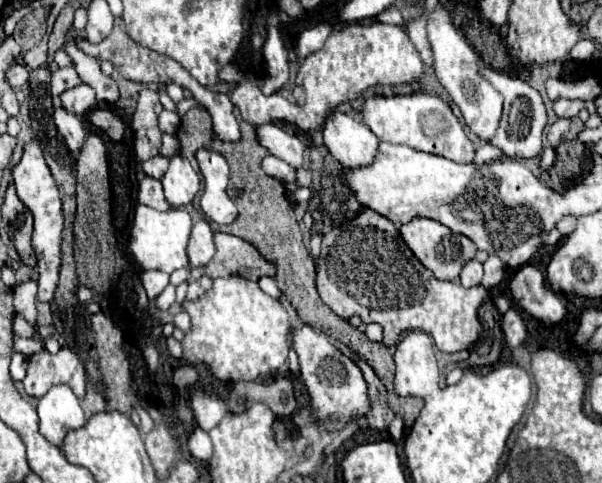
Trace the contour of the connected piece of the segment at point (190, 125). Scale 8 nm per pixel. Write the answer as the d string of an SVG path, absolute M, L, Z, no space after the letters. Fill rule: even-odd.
M192 107L184 117L182 123L178 127L178 141L180 141L180 155L188 157L190 161L196 161L196 149L200 147L212 147L216 151L220 151L228 165L230 165L230 177L232 177L232 189L242 187L244 195L240 199L236 199L236 207L238 207L238 217L234 223L224 225L224 227L214 227L216 231L224 231L230 235L236 235L240 239L248 239L248 243L252 243L260 255L264 255L264 259L268 259L270 263L276 263L276 275L274 281L278 283L280 291L282 291L282 267L290 267L290 275L286 275L284 279L284 295L290 299L292 307L296 309L298 317L308 323L314 329L320 329L324 333L328 333L332 339L338 339L342 343L346 343L352 351L356 351L380 377L380 381L386 385L394 411L400 413L404 417L406 427L412 427L412 423L416 421L420 409L424 407L424 401L420 399L410 399L410 397L400 397L394 391L394 347L386 347L384 343L374 343L370 341L358 327L352 327L346 319L340 319L336 313L332 313L318 297L316 293L316 265L312 255L308 253L308 249L302 243L302 231L298 227L294 209L286 197L286 189L280 181L276 181L274 177L268 177L262 167L260 161L262 157L268 153L256 139L256 127L248 125L246 121L240 121L240 131L242 131L242 139L246 141L236 141L236 143L222 143L214 139L212 133L212 117L204 107ZM188 149L188 153L186 153ZM326 307L326 311L324 311Z

